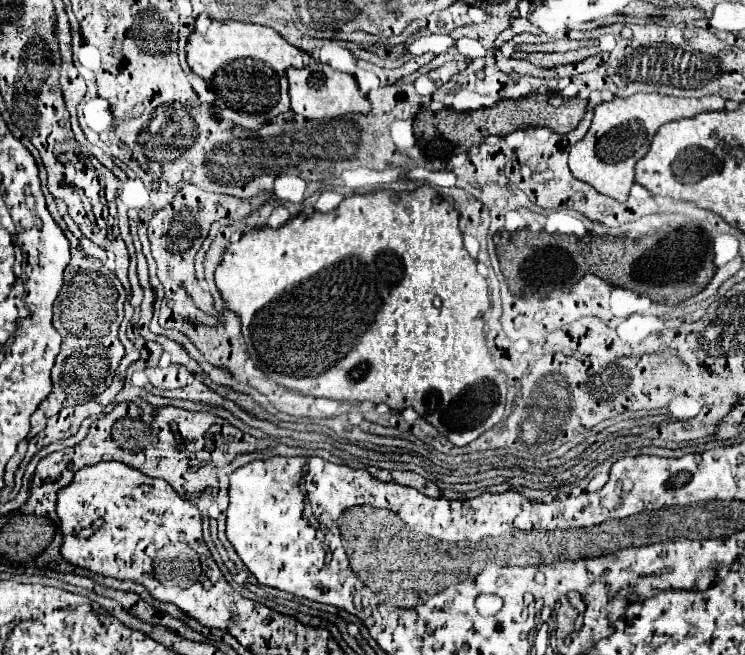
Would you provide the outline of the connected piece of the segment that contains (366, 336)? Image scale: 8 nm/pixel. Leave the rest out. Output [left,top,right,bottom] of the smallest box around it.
[214,186,506,446]

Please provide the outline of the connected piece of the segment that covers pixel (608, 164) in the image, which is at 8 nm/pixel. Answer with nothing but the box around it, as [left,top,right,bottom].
[570,94,724,202]

